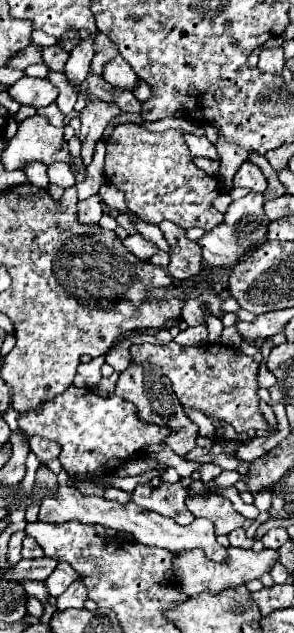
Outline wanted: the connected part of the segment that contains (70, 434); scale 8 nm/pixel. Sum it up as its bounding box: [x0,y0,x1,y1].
[19,386,171,480]

